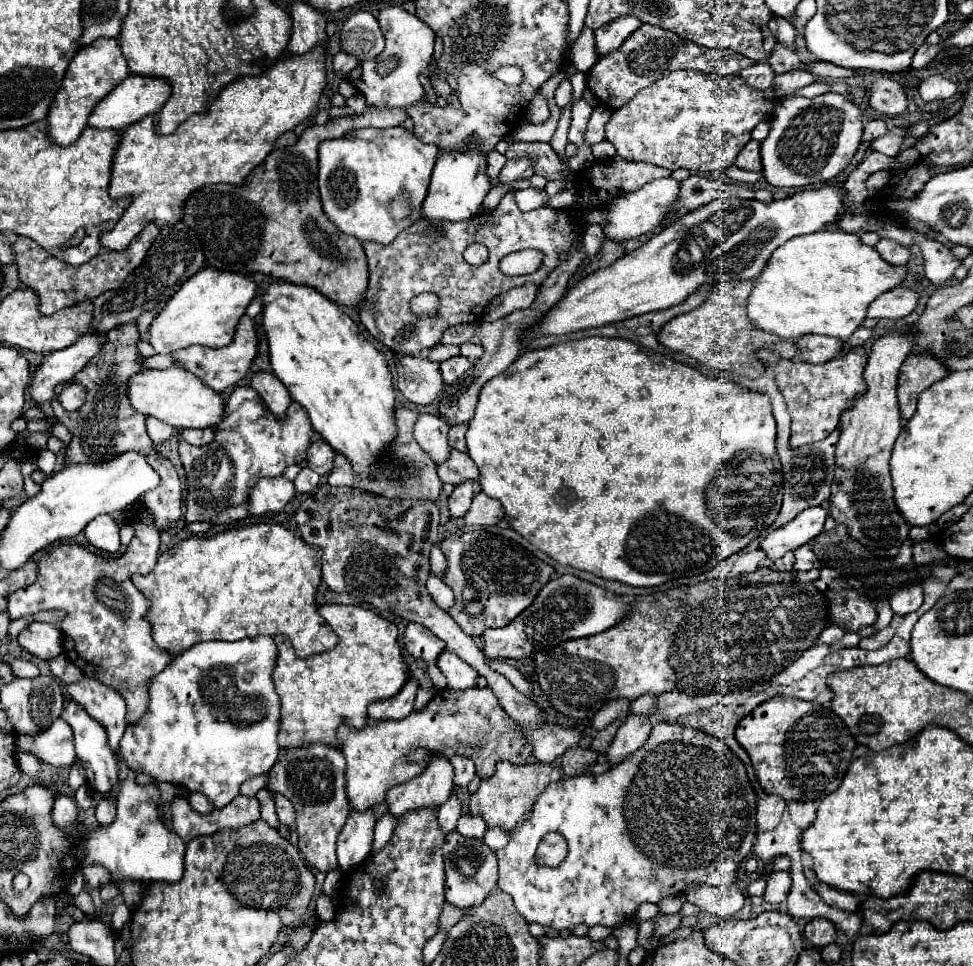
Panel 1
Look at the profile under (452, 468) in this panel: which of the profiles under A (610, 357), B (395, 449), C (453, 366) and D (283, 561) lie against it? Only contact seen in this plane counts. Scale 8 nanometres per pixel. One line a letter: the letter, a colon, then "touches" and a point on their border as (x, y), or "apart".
A: touches (475, 465)
B: touches (438, 475)
C: apart
D: apart

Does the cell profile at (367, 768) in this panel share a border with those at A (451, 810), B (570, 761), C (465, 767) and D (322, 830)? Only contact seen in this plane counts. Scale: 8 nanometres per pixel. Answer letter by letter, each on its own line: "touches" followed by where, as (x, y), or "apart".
A: apart
B: touches (503, 760)
C: touches (467, 757)
D: touches (344, 778)

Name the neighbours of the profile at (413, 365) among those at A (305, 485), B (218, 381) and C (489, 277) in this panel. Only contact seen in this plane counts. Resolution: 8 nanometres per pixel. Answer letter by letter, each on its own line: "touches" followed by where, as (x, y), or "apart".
A: apart
B: apart
C: touches (411, 354)

